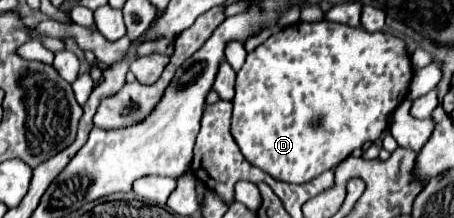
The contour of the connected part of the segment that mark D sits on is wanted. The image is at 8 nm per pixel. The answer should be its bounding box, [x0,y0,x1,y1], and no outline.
[232,20,414,184]

